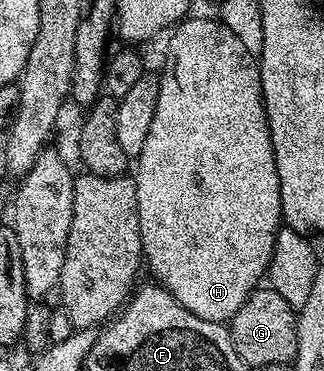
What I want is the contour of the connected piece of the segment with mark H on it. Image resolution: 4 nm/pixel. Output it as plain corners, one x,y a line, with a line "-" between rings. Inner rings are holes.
197,16
194,20
185,18
180,21
172,29
173,37
169,40
169,53
165,56
165,69
159,72
161,85
159,86
159,102
155,102
155,118
151,118
151,130
147,130
147,142
143,142
143,150
135,157
135,168
137,164
137,172
135,171
135,179
137,182
137,209
139,210
139,234
141,235
141,250
144,259
147,261
147,268
153,271
152,279
160,284
162,288
166,288
175,298
175,302
179,302
179,306
183,306
187,310
191,310
191,314
195,314
195,318
203,318
207,322
215,322
216,324
225,324
233,319
233,315
239,310
239,306
243,306
243,302
247,302
247,298
259,287
266,279
269,271
269,263
271,262
271,254
275,250
275,238
283,227
281,218
281,195
279,194
279,170
275,162
275,150
271,142
271,130
269,129
269,119
267,118
267,110
265,109
265,99
261,93
261,70
259,67
258,57
252,56
247,52
246,47
239,42
239,39
222,24
220,19
213,18
208,20
205,16

